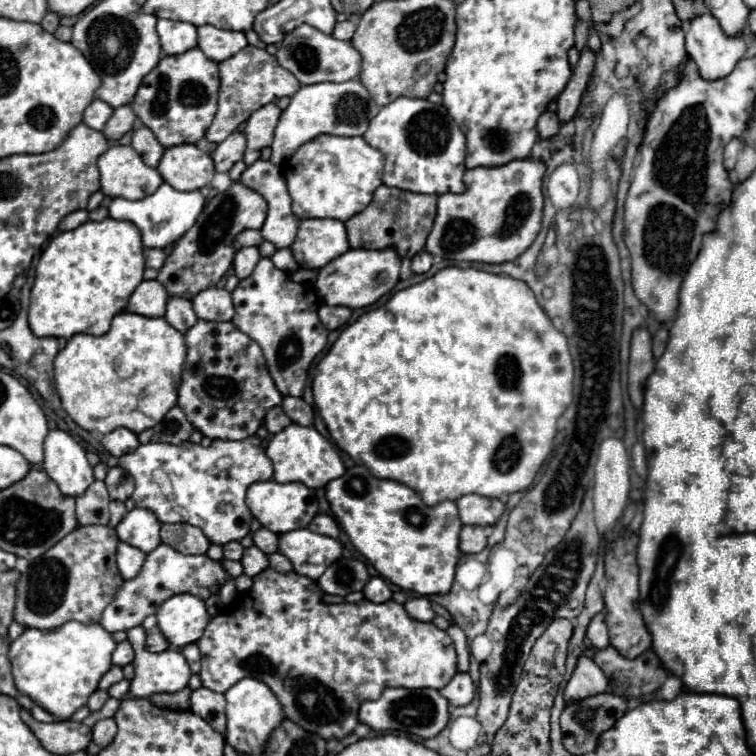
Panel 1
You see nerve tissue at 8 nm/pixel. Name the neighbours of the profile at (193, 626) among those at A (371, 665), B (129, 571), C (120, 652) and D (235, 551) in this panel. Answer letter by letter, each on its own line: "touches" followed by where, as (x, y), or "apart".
A: touches (203, 631)
B: apart
C: apart
D: apart

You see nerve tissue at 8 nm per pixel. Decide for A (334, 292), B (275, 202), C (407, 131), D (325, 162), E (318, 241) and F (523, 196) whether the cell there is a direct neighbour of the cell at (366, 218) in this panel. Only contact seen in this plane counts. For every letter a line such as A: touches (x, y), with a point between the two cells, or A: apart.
A: touches (379, 249)
B: apart
C: touches (408, 190)
D: touches (366, 206)
E: touches (347, 235)
F: touches (432, 223)

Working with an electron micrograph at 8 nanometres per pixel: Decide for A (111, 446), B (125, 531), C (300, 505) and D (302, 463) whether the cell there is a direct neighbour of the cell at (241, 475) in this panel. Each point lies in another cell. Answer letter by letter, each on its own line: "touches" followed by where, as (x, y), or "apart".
A: touches (130, 452)
B: touches (150, 511)
C: touches (246, 492)
D: touches (271, 462)

